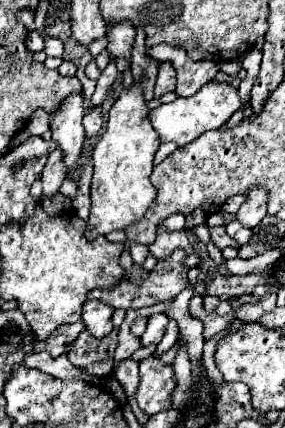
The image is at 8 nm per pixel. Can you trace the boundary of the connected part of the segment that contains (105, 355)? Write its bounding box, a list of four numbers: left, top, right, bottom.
[68,329,118,377]

